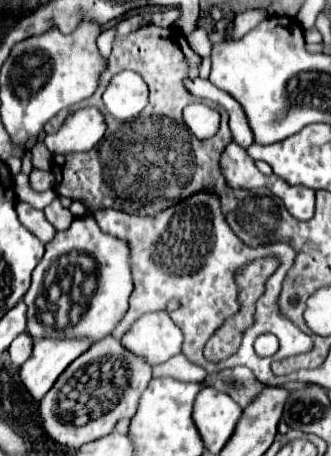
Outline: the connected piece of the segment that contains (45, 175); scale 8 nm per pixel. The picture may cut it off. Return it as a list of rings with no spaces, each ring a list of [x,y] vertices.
[[[32,170],[30,174],[30,188],[36,192],[44,192],[52,188],[52,172],[42,172],[42,170]]]

